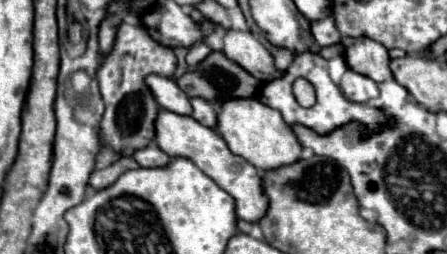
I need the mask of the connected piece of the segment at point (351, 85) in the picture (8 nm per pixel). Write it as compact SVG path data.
M346 70L340 80L340 90L350 102L370 102L378 98L378 84L368 76Z

